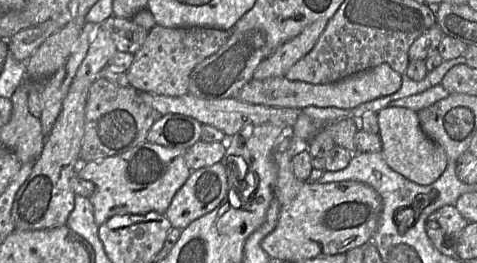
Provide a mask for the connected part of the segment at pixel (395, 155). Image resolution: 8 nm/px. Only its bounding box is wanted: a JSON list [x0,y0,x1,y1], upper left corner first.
[377,107,448,185]

